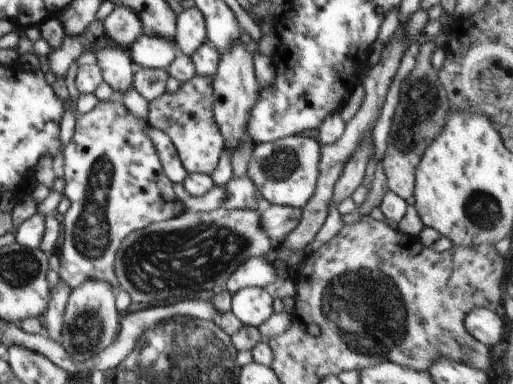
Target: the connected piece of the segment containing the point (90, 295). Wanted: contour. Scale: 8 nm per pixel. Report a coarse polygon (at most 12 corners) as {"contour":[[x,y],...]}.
{"contour":[[101,279],[71,289],[60,345],[83,363],[110,347],[121,318]]}

